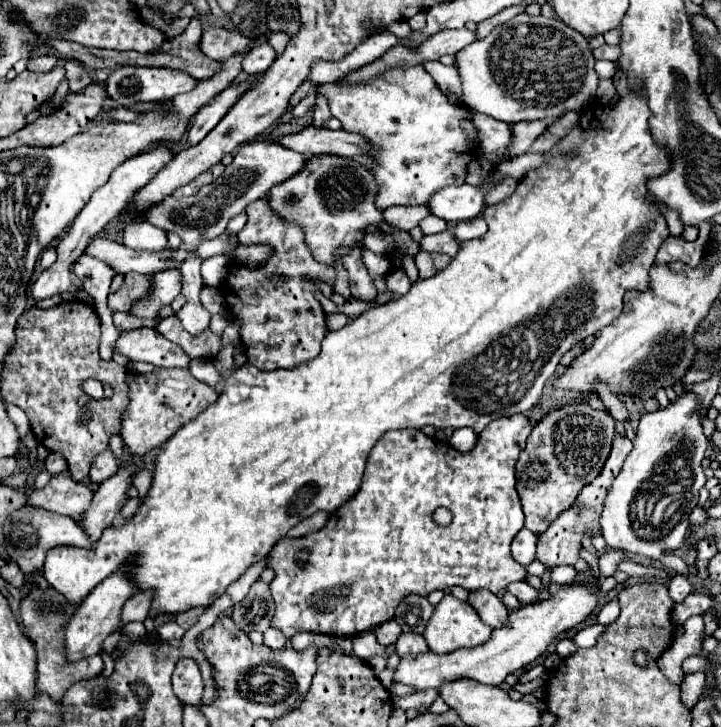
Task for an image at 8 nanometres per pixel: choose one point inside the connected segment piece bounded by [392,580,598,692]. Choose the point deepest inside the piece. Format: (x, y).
(531, 629)

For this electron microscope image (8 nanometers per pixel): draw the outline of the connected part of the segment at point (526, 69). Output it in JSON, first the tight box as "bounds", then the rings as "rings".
{"bounds":[454,12,598,124],"rings":[[[522,12],[506,24],[496,26],[486,38],[472,42],[454,56],[456,70],[462,82],[462,102],[468,104],[472,110],[502,120],[506,124],[562,116],[570,110],[580,112],[596,98],[598,74],[594,72],[596,60],[592,56],[588,40],[558,18],[544,18],[540,14],[528,16],[526,12]]]}

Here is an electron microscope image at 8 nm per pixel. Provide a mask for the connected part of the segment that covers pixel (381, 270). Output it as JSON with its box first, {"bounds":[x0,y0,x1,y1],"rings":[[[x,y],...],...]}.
{"bounds":[362,248,392,278],"rings":[[[368,248],[362,250],[362,262],[366,266],[366,270],[370,272],[372,278],[378,278],[378,276],[386,276],[392,272],[392,266],[390,266],[390,256],[388,254],[374,254],[370,252]]]}

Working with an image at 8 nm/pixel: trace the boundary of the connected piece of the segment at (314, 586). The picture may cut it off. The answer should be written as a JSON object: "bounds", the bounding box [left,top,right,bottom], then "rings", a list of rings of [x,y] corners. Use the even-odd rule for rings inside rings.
{"bounds":[270,414,532,638],"rings":[[[516,414],[516,416],[504,416],[500,420],[494,420],[492,424],[488,424],[488,428],[484,428],[484,432],[478,436],[478,444],[474,446],[474,450],[462,454],[458,450],[454,450],[446,440],[436,440],[436,438],[428,438],[426,434],[422,434],[420,430],[392,430],[386,432],[378,442],[376,448],[372,448],[370,456],[368,456],[368,464],[366,464],[366,472],[362,478],[362,486],[358,490],[358,494],[354,498],[350,498],[346,504],[342,504],[326,522],[326,526],[314,534],[308,536],[300,536],[300,538],[284,538],[280,540],[270,554],[270,568],[276,572],[276,578],[272,580],[270,588],[272,588],[272,598],[276,602],[276,612],[272,618],[272,628],[280,630],[286,638],[292,638],[298,632],[312,632],[312,634],[328,634],[328,636],[346,636],[352,638],[356,634],[374,630],[376,626],[388,622],[394,618],[394,612],[400,604],[400,600],[404,600],[410,594],[418,594],[418,596],[428,596],[434,590],[446,590],[452,586],[462,586],[466,590],[480,590],[486,588],[492,594],[498,594],[500,590],[504,590],[508,584],[524,580],[526,570],[520,568],[520,564],[516,564],[512,560],[510,554],[510,544],[514,540],[514,536],[522,530],[524,524],[524,514],[522,514],[522,504],[518,500],[518,492],[514,488],[516,478],[514,478],[514,464],[520,456],[520,452],[524,450],[526,438],[532,432],[532,424],[526,420],[524,414]],[[436,508],[448,508],[452,512],[452,522],[448,526],[438,526],[432,516],[436,512]],[[308,548],[310,550],[310,558],[306,566],[298,566],[296,564],[296,554]]]}

